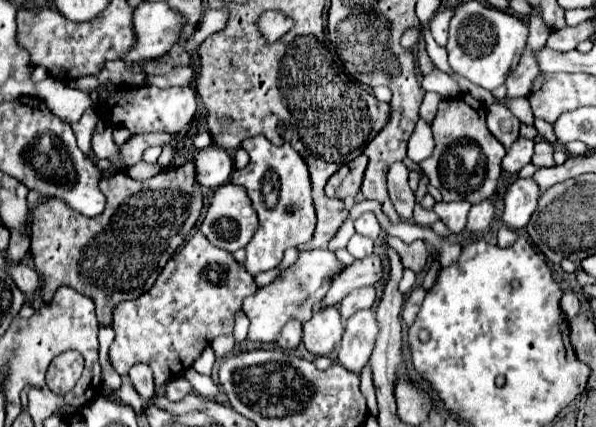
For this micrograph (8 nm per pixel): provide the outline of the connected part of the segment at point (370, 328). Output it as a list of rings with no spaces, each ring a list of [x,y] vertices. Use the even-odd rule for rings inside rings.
[[[362,309],[356,315],[352,315],[344,327],[344,337],[338,351],[340,363],[354,373],[360,373],[370,359],[378,331],[380,327],[374,311]]]

